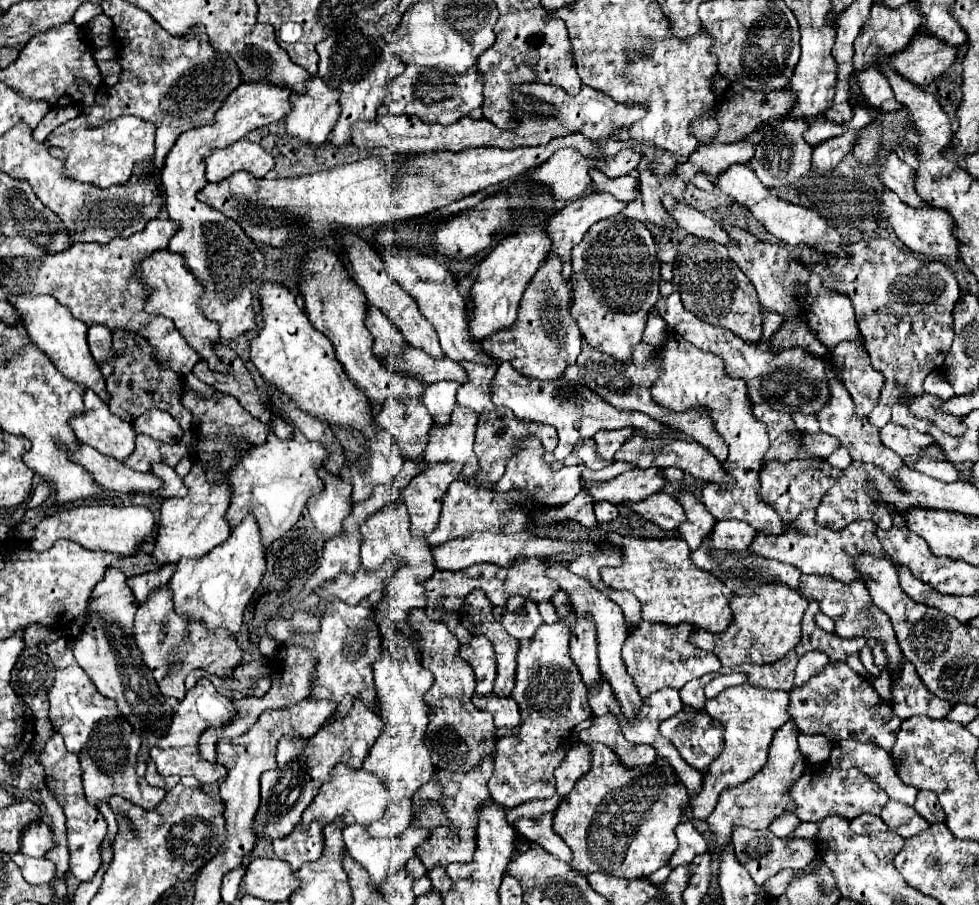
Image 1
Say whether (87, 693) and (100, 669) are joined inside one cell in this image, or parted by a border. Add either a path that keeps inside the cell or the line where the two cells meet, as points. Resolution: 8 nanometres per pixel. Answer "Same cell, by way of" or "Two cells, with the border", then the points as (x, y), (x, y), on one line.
Two cells, with the border (75, 639), (73, 646), (75, 660), (87, 673), (87, 676), (91, 678), (95, 688), (105, 698), (114, 700), (117, 703), (117, 708), (121, 714)

